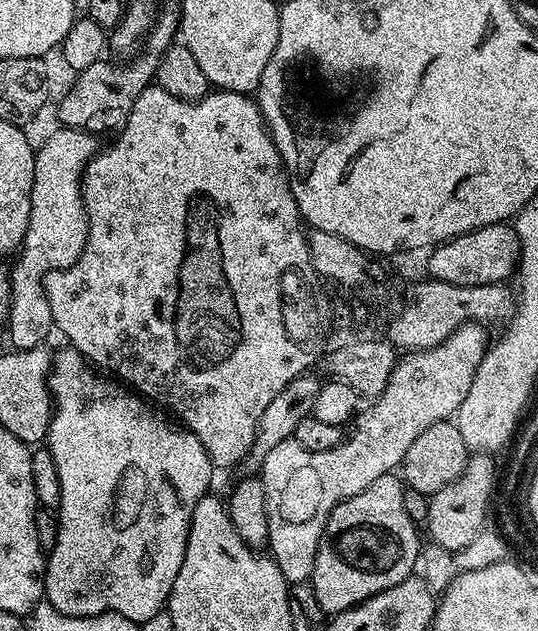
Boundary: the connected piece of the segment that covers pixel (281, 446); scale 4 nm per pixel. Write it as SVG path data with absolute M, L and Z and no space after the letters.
M468 323L457 327L457 331L453 331L453 335L449 335L449 339L445 339L437 347L404 352L396 360L389 381L385 383L379 396L368 404L371 406L367 410L364 408L354 418L350 426L351 434L348 437L346 434L339 444L334 445L329 451L309 451L301 447L301 443L288 439L277 443L277 447L273 447L273 451L265 455L261 466L261 480L269 523L266 548L270 556L275 558L281 575L288 583L301 585L310 582L315 552L323 537L325 523L333 507L337 507L337 503L365 491L365 487L377 483L381 475L395 473L403 464L405 451L409 451L413 439L417 439L417 435L421 435L425 427L433 427L433 423L454 418L465 395L469 395L469 387L473 387L473 375L477 375L481 359L487 354L487 333L488 330L484 326Z

